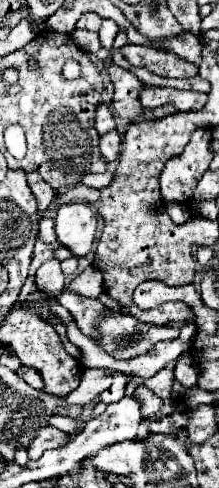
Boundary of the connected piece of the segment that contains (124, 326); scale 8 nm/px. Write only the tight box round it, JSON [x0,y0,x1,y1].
[96,308,180,360]

